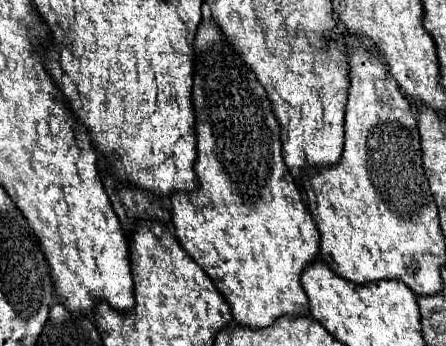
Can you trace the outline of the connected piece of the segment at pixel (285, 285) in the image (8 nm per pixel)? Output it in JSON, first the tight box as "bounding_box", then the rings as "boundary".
{"bounding_box":[170,19,318,327],"boundary":[[[202,19],[202,23],[198,25],[196,31],[196,39],[194,39],[194,85],[192,85],[192,107],[196,113],[196,161],[194,161],[194,171],[198,175],[200,187],[198,191],[180,191],[180,193],[172,193],[170,195],[170,203],[172,203],[172,223],[176,229],[176,237],[180,241],[180,245],[184,247],[184,251],[204,269],[204,273],[214,281],[214,285],[218,287],[218,291],[224,295],[226,303],[230,305],[232,317],[236,323],[246,325],[246,327],[268,327],[272,325],[280,315],[286,313],[296,313],[296,315],[304,315],[308,313],[308,297],[300,285],[300,273],[304,269],[306,263],[310,263],[312,259],[316,259],[318,255],[318,229],[316,223],[310,215],[310,211],[306,209],[306,203],[302,199],[302,191],[296,185],[294,177],[290,175],[284,159],[282,159],[282,145],[280,145],[280,125],[274,117],[270,99],[266,97],[266,89],[258,83],[256,75],[250,71],[250,67],[242,61],[240,55],[236,55],[232,51],[232,47],[228,45],[228,41],[222,37],[222,31],[218,27],[218,23],[214,19]]]}

